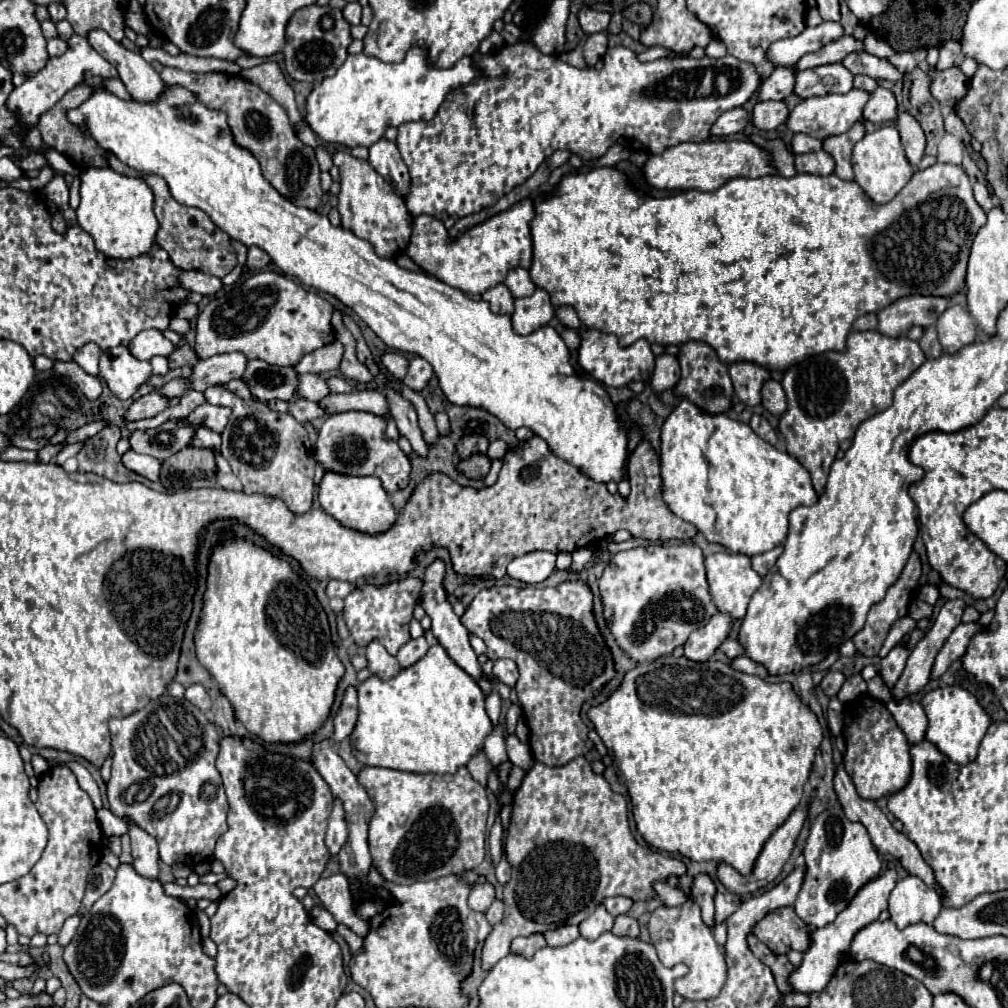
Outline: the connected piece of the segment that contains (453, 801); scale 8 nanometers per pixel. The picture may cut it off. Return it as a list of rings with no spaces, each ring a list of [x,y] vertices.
[[[364,766],[358,780],[376,806],[368,842],[372,862],[386,880],[414,884],[460,874],[482,864],[490,806],[486,790],[468,776],[464,766],[448,776]]]

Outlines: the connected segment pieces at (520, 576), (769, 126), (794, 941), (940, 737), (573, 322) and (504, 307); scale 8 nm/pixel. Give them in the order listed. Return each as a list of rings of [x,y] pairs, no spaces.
[[[546,550],[528,552],[508,564],[508,576],[526,584],[544,582],[556,570],[556,554]]]
[[[766,100],[754,106],[754,126],[760,130],[774,130],[788,118],[788,106],[782,100]]]
[[[778,908],[754,924],[754,936],[764,942],[774,954],[790,950],[808,950],[808,926],[796,916],[794,908]]]
[[[944,686],[944,688],[936,688],[936,690],[930,690],[928,694],[924,694],[922,706],[928,716],[926,738],[932,744],[936,744],[936,748],[956,764],[968,764],[968,762],[976,760],[980,742],[982,742],[988,726],[992,724],[990,716],[980,706],[976,696],[968,690],[964,690],[962,686]]]
[[[562,306],[562,308],[558,308],[558,310],[556,310],[556,316],[558,316],[558,320],[560,320],[564,326],[568,326],[568,328],[574,328],[574,330],[578,330],[578,328],[582,326],[582,322],[580,322],[580,318],[576,316],[574,308]]]
[[[498,284],[490,290],[486,290],[482,294],[482,298],[490,304],[492,312],[500,312],[500,314],[512,314],[512,308],[514,308],[514,296],[512,292],[504,286],[504,284]]]

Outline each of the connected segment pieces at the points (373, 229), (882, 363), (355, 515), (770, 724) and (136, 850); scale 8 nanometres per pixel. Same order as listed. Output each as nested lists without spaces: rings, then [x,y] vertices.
[[[338,150],[332,156],[334,166],[340,170],[340,194],[338,194],[338,212],[342,226],[352,230],[362,240],[368,240],[378,256],[398,258],[408,246],[412,234],[412,216],[406,210],[404,198],[394,192],[390,182],[380,176],[366,160],[354,158],[346,150]]]
[[[866,330],[866,332],[850,332],[848,336],[848,348],[846,352],[822,352],[822,354],[814,354],[794,366],[790,366],[788,370],[784,370],[782,376],[782,388],[786,392],[788,398],[788,408],[786,412],[780,416],[778,422],[778,432],[784,436],[786,440],[786,450],[796,456],[800,460],[800,464],[804,464],[804,468],[808,468],[808,472],[812,474],[812,484],[814,490],[818,494],[824,492],[826,488],[826,480],[828,480],[828,470],[836,458],[836,452],[840,448],[842,440],[848,440],[854,436],[856,428],[868,420],[870,416],[882,412],[884,408],[888,408],[892,404],[892,394],[894,390],[926,360],[922,348],[918,346],[918,342],[906,338],[906,336],[898,336],[898,338],[890,338],[880,334],[878,330]]]
[[[326,470],[318,486],[318,500],[320,500],[320,506],[330,516],[334,516],[344,526],[360,532],[368,532],[368,534],[384,532],[396,520],[396,510],[388,498],[388,492],[384,490],[384,486],[376,476],[350,476],[350,474]]]
[[[672,654],[662,656],[654,662],[638,664],[636,668],[628,670],[624,674],[618,690],[614,690],[606,702],[590,708],[586,716],[592,720],[598,736],[602,738],[604,746],[608,748],[608,755],[614,758],[612,759],[613,767],[619,781],[624,782],[628,788],[628,794],[630,794],[630,800],[634,806],[632,814],[634,814],[636,830],[640,832],[640,836],[658,850],[682,854],[682,856],[686,856],[690,860],[698,860],[698,862],[702,862],[702,860],[726,862],[732,868],[736,868],[740,874],[752,872],[754,860],[758,858],[758,854],[760,854],[762,846],[766,844],[766,840],[770,838],[770,834],[778,826],[784,824],[784,820],[790,816],[790,812],[800,802],[800,798],[804,794],[804,784],[808,780],[808,774],[810,774],[810,768],[814,762],[814,752],[822,742],[822,728],[820,728],[814,712],[810,712],[810,708],[802,704],[798,694],[792,690],[790,682],[768,684],[766,680],[738,672],[730,664],[720,662],[720,660],[694,662],[694,660],[686,660],[686,656],[674,658]]]
[[[128,822],[130,830],[130,838],[132,838],[132,864],[134,864],[134,870],[144,876],[144,878],[150,878],[150,880],[156,880],[160,870],[158,870],[158,842],[148,834],[144,832],[142,828],[138,828],[136,824]]]

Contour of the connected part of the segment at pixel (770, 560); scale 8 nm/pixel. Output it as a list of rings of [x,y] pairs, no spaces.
[[[776,546],[764,554],[758,554],[758,556],[752,556],[752,568],[760,574],[760,576],[766,576],[766,572],[776,564],[778,556],[784,552],[784,546]]]

